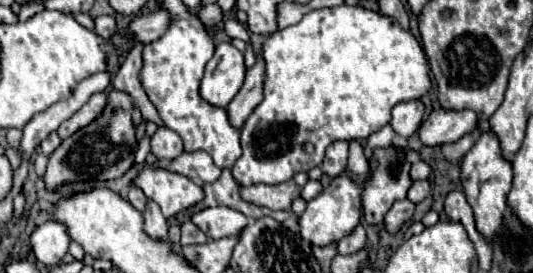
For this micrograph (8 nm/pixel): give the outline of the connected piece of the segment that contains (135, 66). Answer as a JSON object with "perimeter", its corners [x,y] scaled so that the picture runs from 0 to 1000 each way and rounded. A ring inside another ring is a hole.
{"perimeter":[[[253,154],[253,168],[242,183],[238,212],[223,242],[208,308],[212,308],[216,330],[235,330],[238,344],[250,352],[257,396],[265,403],[265,418],[276,447],[291,447],[291,454],[302,462],[302,432],[295,418],[295,396],[276,359],[268,308],[261,293],[261,271],[265,271],[265,249],[268,249],[268,168],[272,168],[268,154]]]}

